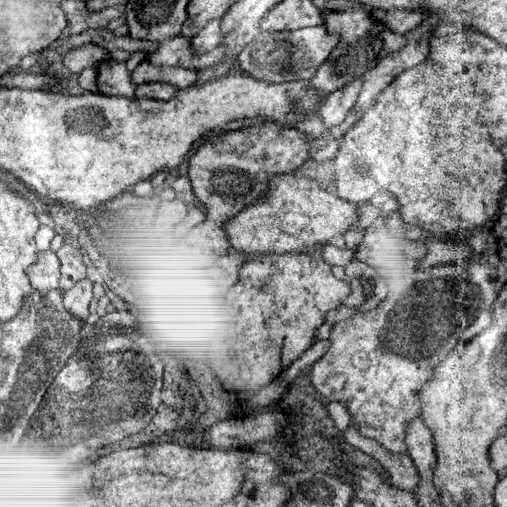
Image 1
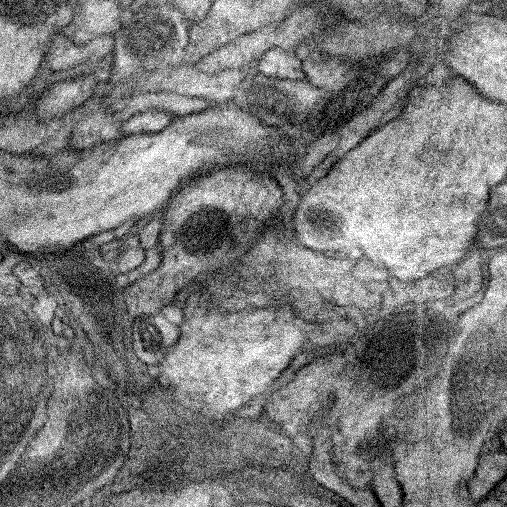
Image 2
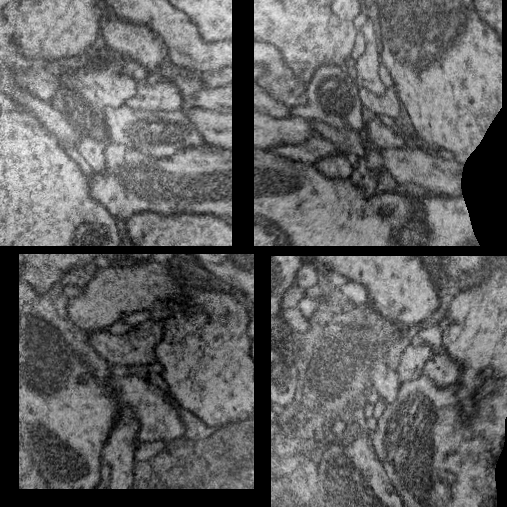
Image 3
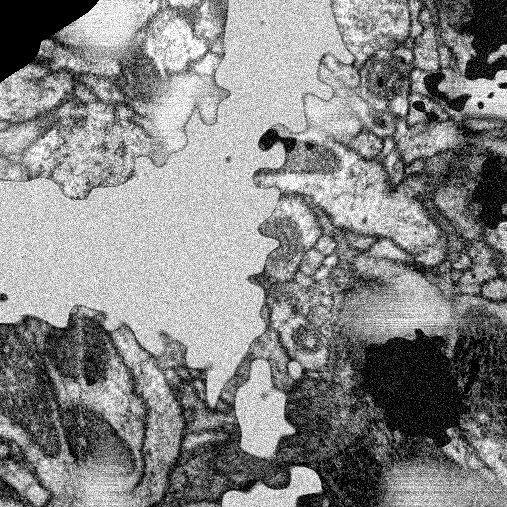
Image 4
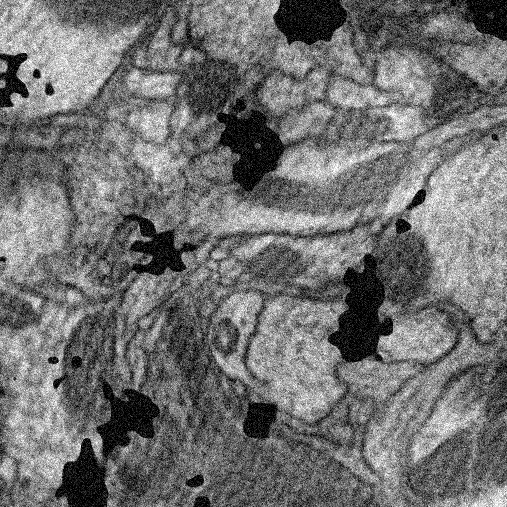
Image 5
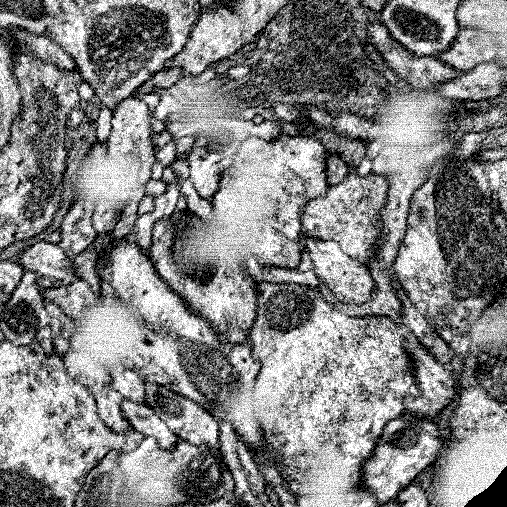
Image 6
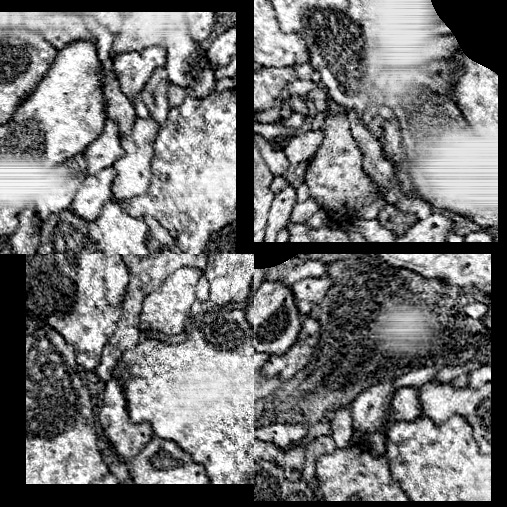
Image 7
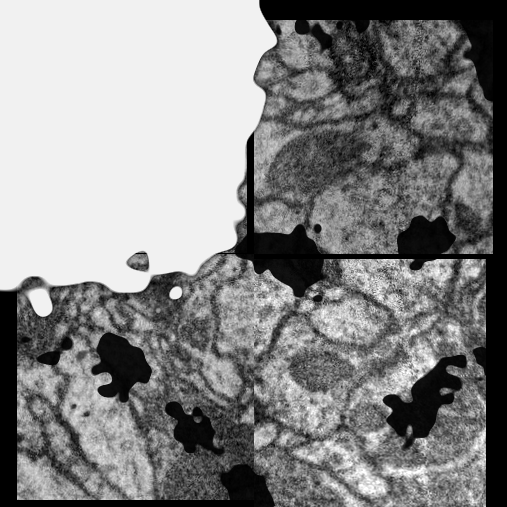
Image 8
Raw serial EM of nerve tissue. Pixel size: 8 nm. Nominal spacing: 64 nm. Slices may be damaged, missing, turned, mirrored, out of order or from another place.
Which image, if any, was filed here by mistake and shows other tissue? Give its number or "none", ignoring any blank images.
none

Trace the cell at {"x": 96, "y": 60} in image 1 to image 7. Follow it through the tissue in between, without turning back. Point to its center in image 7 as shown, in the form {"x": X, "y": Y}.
{"x": 200, "y": 16}

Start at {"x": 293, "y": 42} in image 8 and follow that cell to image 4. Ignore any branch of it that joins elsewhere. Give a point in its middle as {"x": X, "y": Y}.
{"x": 165, "y": 45}

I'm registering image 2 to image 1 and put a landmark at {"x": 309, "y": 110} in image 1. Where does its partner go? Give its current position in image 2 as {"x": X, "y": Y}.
{"x": 282, "y": 159}

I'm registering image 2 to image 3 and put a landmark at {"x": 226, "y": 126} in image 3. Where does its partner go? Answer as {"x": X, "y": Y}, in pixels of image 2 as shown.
{"x": 228, "y": 80}

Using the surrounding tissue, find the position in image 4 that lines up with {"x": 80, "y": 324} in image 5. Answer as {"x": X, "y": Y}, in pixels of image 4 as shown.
{"x": 492, "y": 312}

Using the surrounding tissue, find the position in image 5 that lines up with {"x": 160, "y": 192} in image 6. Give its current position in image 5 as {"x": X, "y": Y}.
{"x": 223, "y": 267}

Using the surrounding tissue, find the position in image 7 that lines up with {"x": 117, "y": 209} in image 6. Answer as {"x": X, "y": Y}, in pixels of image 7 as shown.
{"x": 349, "y": 207}

